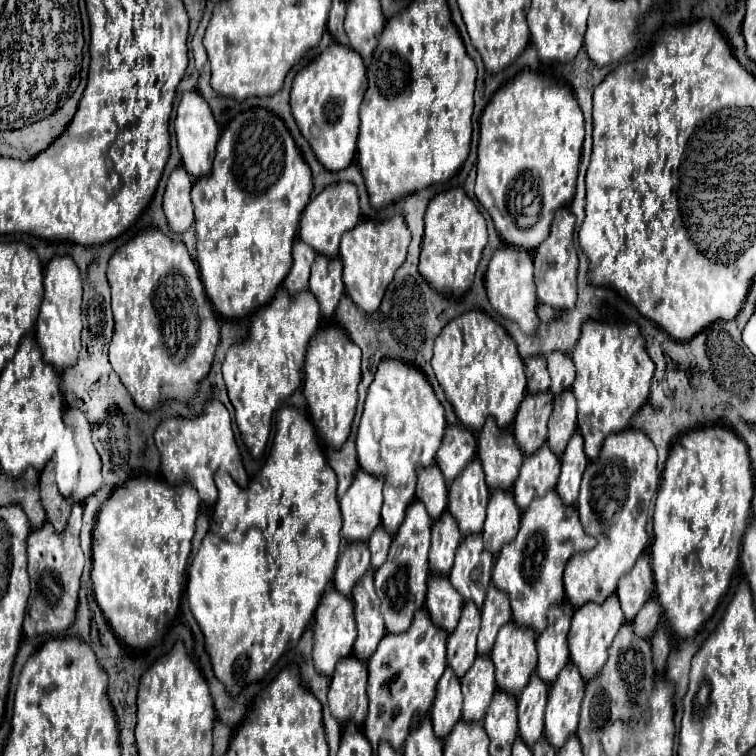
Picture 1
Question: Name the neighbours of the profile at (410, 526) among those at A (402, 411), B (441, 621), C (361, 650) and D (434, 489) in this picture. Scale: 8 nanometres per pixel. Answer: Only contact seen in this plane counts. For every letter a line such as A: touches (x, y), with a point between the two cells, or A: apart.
A: touches (404, 516)
B: touches (426, 591)
C: touches (379, 602)
D: touches (424, 508)

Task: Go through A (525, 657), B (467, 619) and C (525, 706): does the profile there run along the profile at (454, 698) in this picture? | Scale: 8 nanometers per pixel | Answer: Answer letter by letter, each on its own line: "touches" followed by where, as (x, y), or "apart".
A: apart
B: touches (453, 672)
C: apart

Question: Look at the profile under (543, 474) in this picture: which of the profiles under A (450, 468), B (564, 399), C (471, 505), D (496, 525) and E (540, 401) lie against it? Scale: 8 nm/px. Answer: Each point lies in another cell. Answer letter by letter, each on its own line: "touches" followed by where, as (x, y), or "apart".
A: apart
B: touches (552, 451)
C: apart
D: touches (514, 502)
E: touches (535, 451)

